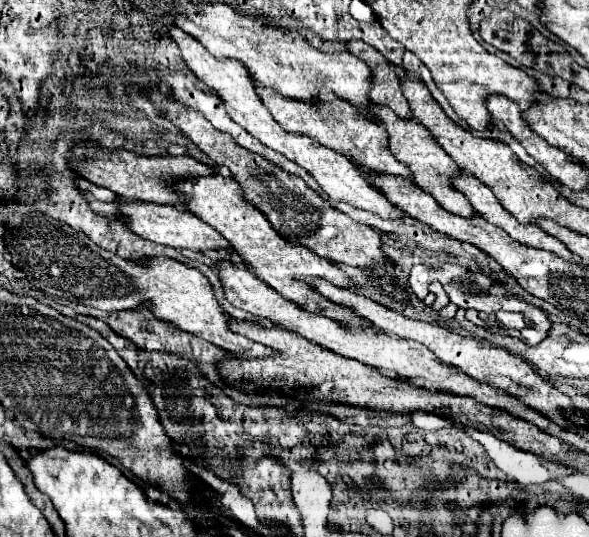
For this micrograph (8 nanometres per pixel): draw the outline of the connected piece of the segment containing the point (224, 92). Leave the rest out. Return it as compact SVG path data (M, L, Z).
M170 27L168 33L170 33L172 39L180 45L182 57L184 57L186 65L194 71L194 75L220 95L220 99L222 99L224 105L226 105L228 115L230 115L240 127L244 127L250 135L254 135L256 139L260 139L264 145L268 145L270 149L274 149L274 151L278 151L278 153L282 153L282 155L286 155L288 159L292 159L292 161L298 163L300 167L304 167L304 169L318 181L318 185L322 187L322 191L324 191L332 201L350 203L352 207L358 207L358 209L364 209L364 211L372 211L372 213L376 213L378 217L388 219L388 221L414 225L414 219L412 219L410 215L400 213L400 207L392 207L392 203L388 203L386 195L380 193L380 189L376 189L376 187L370 183L370 179L364 175L364 171L360 171L348 157L338 155L336 151L332 151L332 149L328 149L328 147L322 147L322 145L318 145L318 143L312 143L308 137L286 133L286 131L276 123L276 119L272 119L270 111L264 107L262 99L256 95L254 83L252 83L252 79L250 79L250 73L248 73L248 69L246 69L242 63L238 63L236 59L218 59L218 57L214 57L198 39L194 39L192 35L180 31L178 27Z

